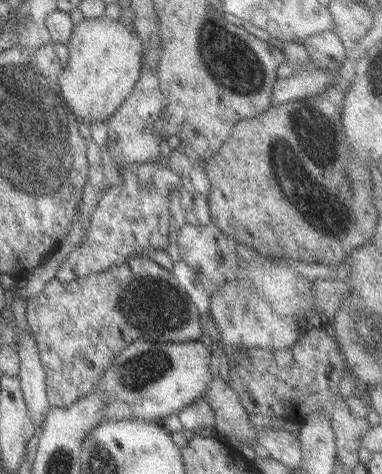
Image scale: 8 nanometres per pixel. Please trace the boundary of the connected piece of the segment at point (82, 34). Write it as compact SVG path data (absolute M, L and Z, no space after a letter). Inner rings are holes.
M84 18L73 24L69 41L68 61L57 75L58 94L78 123L94 123L108 119L130 95L140 75L142 47L132 27L118 19Z

